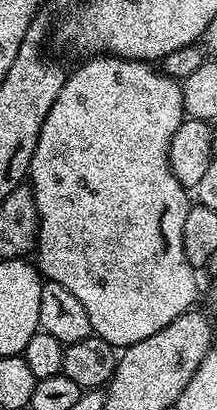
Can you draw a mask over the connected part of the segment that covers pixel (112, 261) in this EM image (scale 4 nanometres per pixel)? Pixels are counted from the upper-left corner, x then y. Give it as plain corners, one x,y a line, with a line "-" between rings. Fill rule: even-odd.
93,56
85,60
74,74
72,71
66,77
51,112
47,112
47,120
43,120
39,140
35,144
35,156
31,156
27,182
33,192
37,214
41,218
41,226
37,230
35,265
42,279
63,284
63,288
67,288
67,292
71,292
71,296
75,296
75,300
87,308
93,334
107,340
115,348
139,344
139,340
155,336
155,332
167,328
167,324
187,313
196,303
193,302
197,298
197,278
193,275
196,274
195,268
183,252
183,220
187,220
191,194
186,186
175,180
169,163
169,141
184,117
186,112
178,79
169,77
161,68
149,62
136,62
133,58

